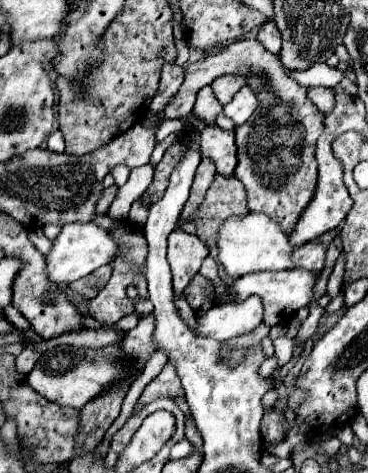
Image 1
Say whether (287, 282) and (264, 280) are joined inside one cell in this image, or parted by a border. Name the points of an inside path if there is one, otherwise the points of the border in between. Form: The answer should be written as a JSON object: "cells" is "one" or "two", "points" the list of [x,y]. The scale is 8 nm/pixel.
{"cells":"one","points":[[275,286]]}

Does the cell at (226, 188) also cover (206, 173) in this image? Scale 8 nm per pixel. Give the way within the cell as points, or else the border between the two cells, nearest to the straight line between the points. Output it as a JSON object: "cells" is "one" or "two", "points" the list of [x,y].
{"cells":"two","points":[[190,221],[195,211],[198,211],[201,203],[205,200],[207,191],[214,183],[215,177],[218,174]]}

